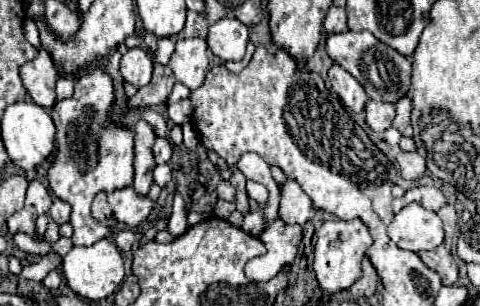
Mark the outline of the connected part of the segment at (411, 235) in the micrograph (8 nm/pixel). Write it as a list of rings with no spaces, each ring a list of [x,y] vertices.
[[[409,204],[389,224],[389,238],[403,250],[427,252],[443,244],[443,222],[437,212],[421,204]]]

